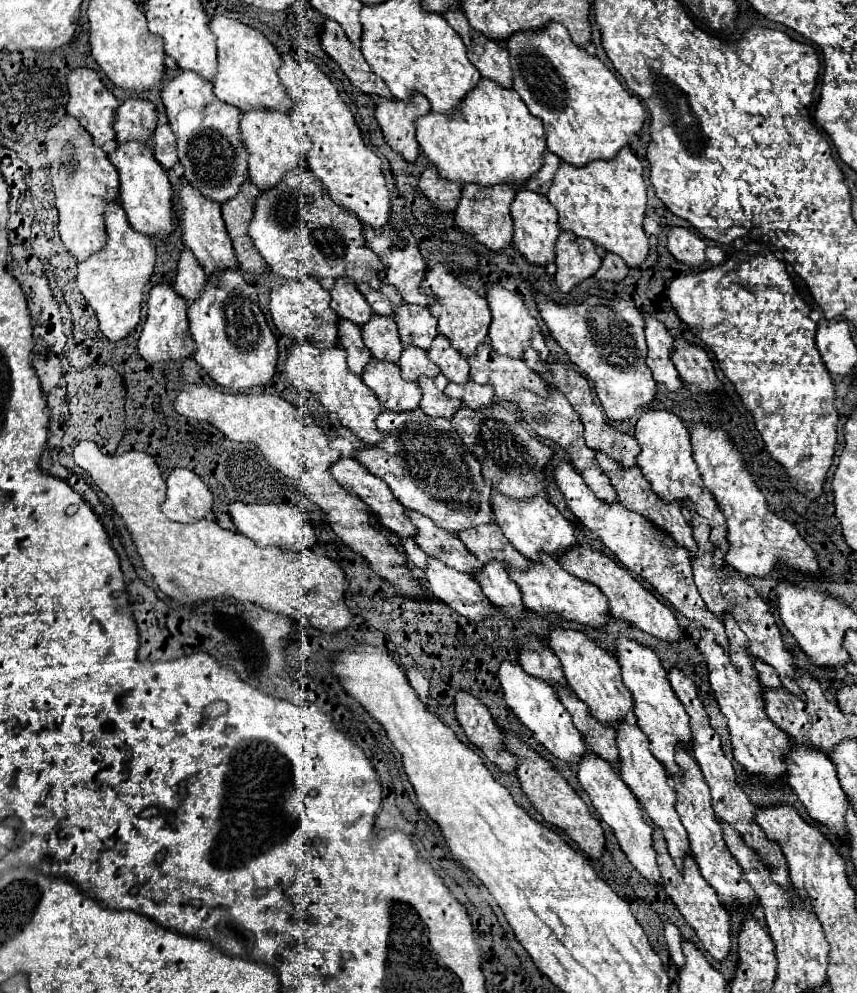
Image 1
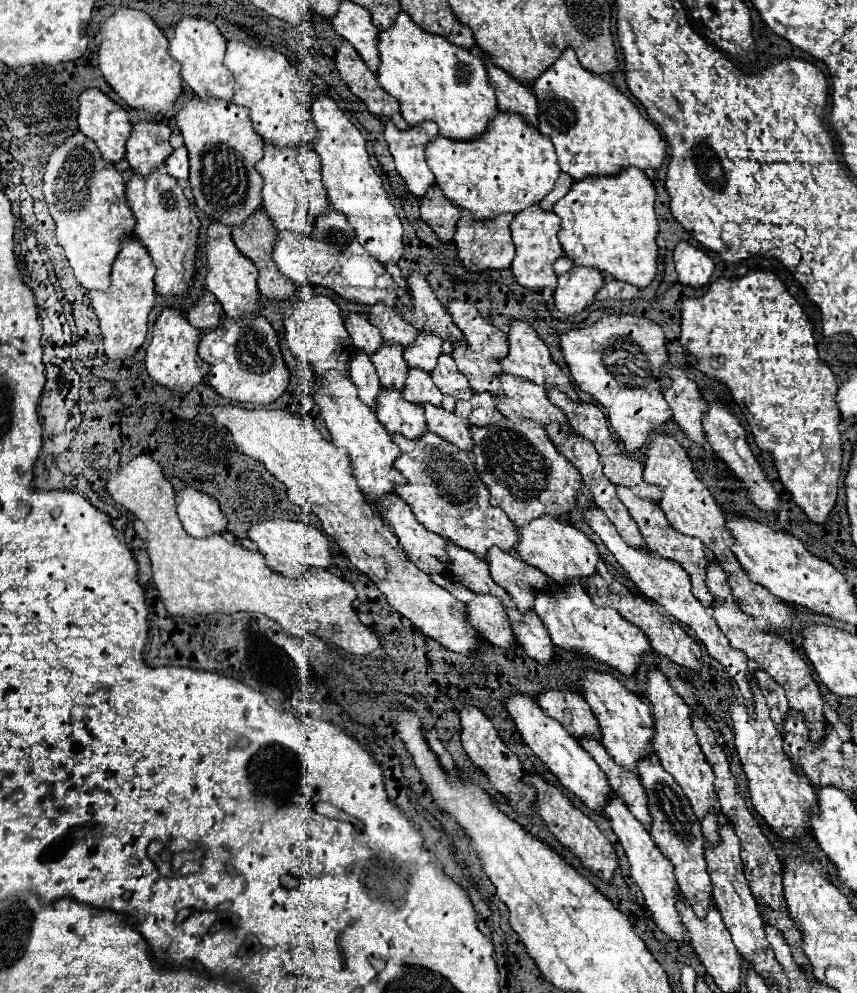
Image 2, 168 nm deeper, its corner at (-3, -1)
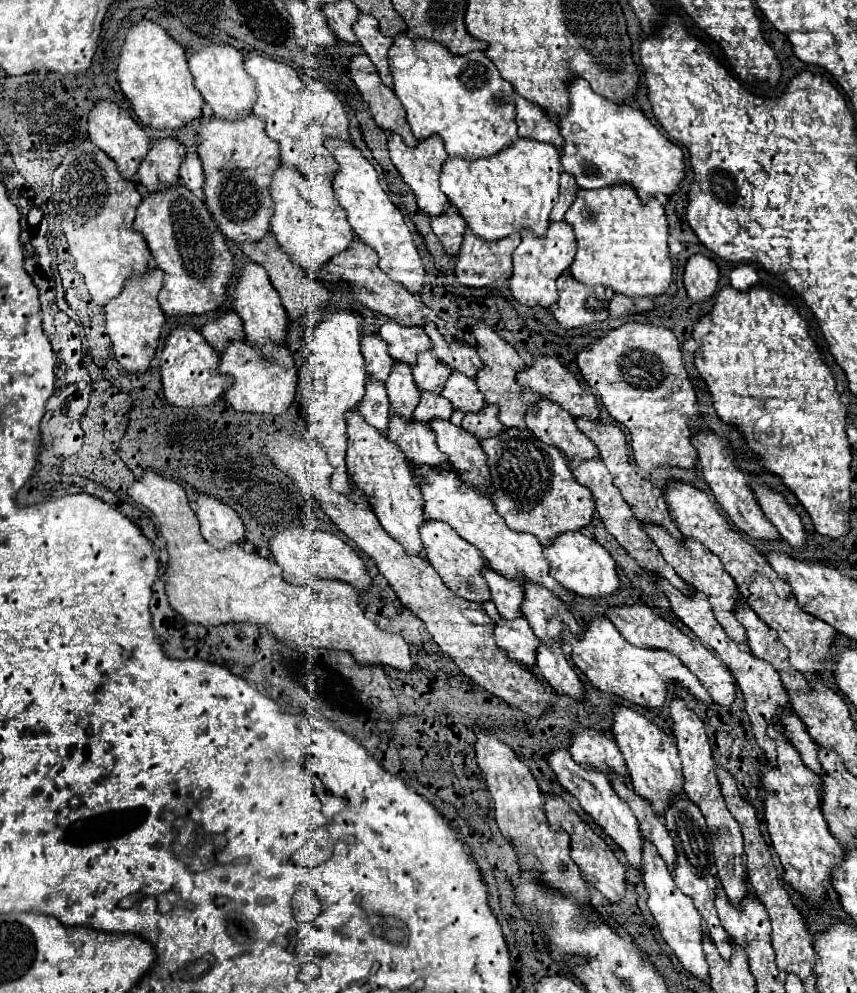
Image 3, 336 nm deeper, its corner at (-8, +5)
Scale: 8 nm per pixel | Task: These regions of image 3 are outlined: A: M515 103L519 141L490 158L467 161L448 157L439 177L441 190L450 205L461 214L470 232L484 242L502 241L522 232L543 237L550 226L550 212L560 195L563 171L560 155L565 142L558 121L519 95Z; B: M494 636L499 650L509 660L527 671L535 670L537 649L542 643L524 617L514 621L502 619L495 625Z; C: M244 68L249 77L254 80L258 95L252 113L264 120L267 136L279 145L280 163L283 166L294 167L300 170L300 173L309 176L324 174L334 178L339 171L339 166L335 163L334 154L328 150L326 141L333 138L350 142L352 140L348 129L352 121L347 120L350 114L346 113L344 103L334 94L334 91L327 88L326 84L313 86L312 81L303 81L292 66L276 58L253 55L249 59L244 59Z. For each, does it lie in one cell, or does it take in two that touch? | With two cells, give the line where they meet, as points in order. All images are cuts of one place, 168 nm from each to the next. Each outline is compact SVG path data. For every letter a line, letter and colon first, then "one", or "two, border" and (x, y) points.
A: two, border (519, 137), (528, 137), (536, 141), (548, 142), (560, 154)
B: one
C: one

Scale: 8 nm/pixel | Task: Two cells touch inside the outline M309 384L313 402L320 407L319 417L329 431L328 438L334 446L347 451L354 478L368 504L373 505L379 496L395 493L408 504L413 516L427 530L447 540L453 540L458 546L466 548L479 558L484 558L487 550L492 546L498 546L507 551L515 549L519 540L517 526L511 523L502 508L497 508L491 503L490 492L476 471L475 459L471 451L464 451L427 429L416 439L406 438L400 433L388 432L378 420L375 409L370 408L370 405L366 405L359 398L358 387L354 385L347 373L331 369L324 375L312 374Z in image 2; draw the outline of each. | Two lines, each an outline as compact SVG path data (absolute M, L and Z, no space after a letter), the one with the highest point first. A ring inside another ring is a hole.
M328 370L324 375L317 376L312 374L309 378L311 386L311 395L313 402L320 408L319 417L324 421L329 431L328 438L337 448L343 448L347 451L347 455L351 460L351 468L358 487L362 490L363 496L368 504L373 505L379 496L387 493L393 493L394 484L403 483L403 476L399 475L394 469L393 462L400 456L400 448L392 440L392 435L383 424L380 423L376 416L375 409L359 398L358 387L350 379L349 374L339 372L338 370Z
M427 429L416 439L400 433L391 435L400 448L400 456L393 462L394 469L404 481L394 484L393 493L408 504L420 524L437 536L453 540L479 558L484 558L492 546L507 551L515 549L519 540L517 526L511 523L502 508L491 503L490 492L476 471L471 451L464 451Z

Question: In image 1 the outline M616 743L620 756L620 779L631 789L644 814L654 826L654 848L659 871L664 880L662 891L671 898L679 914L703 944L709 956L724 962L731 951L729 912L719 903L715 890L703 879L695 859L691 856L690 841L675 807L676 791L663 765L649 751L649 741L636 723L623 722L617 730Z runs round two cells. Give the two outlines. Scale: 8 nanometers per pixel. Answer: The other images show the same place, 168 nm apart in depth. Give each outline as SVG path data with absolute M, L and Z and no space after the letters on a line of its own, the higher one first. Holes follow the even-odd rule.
M623 722L617 730L616 743L620 756L620 779L631 789L644 814L653 826L657 826L663 833L668 854L678 868L684 867L684 860L691 855L690 841L675 807L676 791L672 788L670 776L663 765L653 757L649 751L649 741L636 723Z
M654 826L654 848L656 851L656 861L659 871L664 880L662 891L666 892L666 896L671 898L671 902L676 905L679 914L686 921L689 927L693 928L695 935L703 944L703 948L709 956L717 961L724 962L731 951L731 931L729 931L729 912L719 903L719 898L715 890L712 890L709 883L703 879L697 863L693 856L687 856L684 860L684 867L678 868L674 864L668 854L667 845L661 832L657 826Z

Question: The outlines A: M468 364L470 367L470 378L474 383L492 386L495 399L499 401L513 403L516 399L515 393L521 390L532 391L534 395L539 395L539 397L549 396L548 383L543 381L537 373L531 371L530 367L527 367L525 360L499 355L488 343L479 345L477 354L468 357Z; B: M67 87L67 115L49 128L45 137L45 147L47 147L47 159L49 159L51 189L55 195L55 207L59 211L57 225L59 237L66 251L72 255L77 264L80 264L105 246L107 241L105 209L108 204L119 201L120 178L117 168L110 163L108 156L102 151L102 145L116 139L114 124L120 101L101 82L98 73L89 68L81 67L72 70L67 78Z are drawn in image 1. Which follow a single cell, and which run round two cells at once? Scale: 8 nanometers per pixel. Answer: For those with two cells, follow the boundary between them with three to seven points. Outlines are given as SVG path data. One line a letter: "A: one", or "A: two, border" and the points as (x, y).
A: one
B: two, border (67, 114), (72, 116), (89, 133), (92, 141), (101, 147)

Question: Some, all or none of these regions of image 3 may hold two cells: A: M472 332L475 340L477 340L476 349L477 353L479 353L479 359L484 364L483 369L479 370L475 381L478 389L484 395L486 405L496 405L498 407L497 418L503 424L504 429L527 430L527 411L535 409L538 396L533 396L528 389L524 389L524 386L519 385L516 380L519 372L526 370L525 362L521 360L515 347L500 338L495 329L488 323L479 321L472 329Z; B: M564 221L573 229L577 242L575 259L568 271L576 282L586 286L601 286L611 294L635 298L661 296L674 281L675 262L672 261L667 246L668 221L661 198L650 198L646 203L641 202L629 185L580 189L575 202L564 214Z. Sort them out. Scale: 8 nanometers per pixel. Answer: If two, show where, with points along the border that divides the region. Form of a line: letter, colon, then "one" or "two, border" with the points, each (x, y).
A: one
B: one

